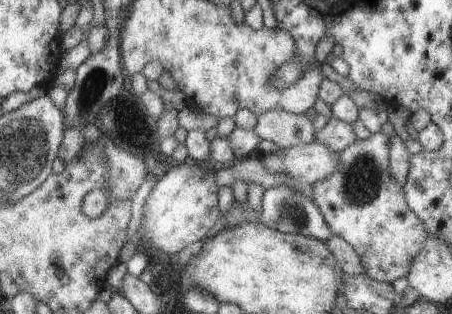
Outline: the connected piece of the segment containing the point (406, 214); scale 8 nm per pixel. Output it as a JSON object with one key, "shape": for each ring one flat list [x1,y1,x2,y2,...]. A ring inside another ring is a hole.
{"shape":[[373,133,365,140,357,139,339,153,339,163,333,175,313,184,314,202,334,235,341,236,357,252,365,274,379,282,392,284,396,279,406,277,411,270,412,260,423,249,427,241,427,229,421,219,407,204,403,187,395,183,389,173,391,139,383,133]]}

